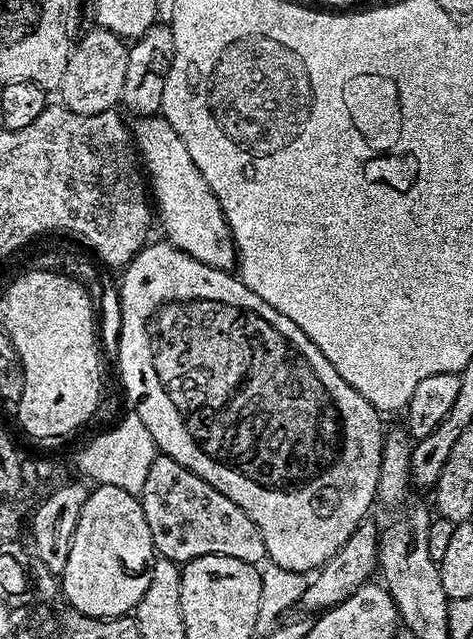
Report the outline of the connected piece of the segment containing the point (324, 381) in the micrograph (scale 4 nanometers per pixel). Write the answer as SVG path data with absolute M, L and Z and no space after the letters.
M168 241L160 242L150 242L142 247L141 252L124 268L125 276L121 279L121 340L117 343L117 363L121 366L125 395L129 399L137 399L135 414L141 418L143 425L147 425L160 454L171 456L179 461L179 465L191 469L191 473L203 477L203 481L215 485L219 493L231 497L231 501L235 501L235 505L239 505L239 509L243 509L243 513L247 513L251 521L259 525L265 554L272 566L302 573L316 572L349 540L351 533L355 533L355 529L366 522L368 515L365 514L377 499L382 416L377 408L369 404L367 397L351 389L351 385L339 377L335 365L323 357L311 337L307 337L307 333L303 333L303 329L299 329L291 317L283 317L283 313L267 305L267 301L263 301L263 297L241 282L236 274L207 265L183 253Z

